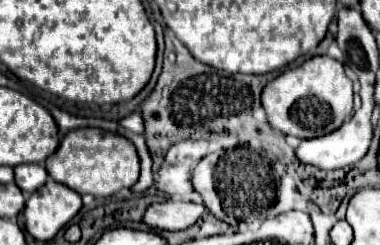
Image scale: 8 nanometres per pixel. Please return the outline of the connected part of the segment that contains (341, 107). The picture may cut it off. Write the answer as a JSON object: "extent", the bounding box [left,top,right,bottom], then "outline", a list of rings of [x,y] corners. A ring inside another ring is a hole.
{"extent":[261,55,353,139],"outline":[[[317,55],[269,81],[261,93],[261,105],[271,127],[279,129],[283,135],[293,135],[299,139],[321,137],[339,129],[339,125],[343,125],[345,117],[351,113],[353,83],[345,75],[345,69],[339,61],[327,55]]]}

